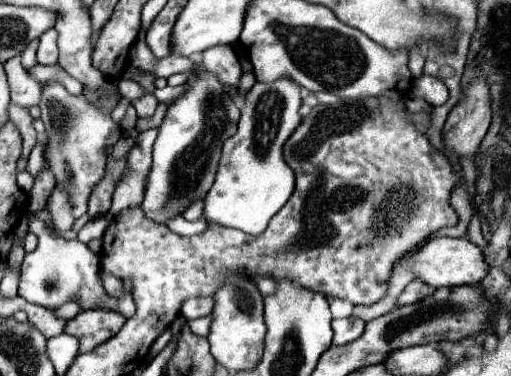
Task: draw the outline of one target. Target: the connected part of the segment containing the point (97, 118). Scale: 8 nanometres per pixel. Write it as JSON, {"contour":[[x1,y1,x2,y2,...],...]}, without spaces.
{"contour":[[52,80,42,84,42,98,40,98,42,122,46,124,48,136,48,166,58,182,70,184,70,200,72,200,72,214,80,218,86,214,86,202,94,188,94,184,104,176,106,154,104,148,116,144,120,138,120,126,110,118,110,114,100,112,94,104,86,102,84,96,72,96,66,88]]}

